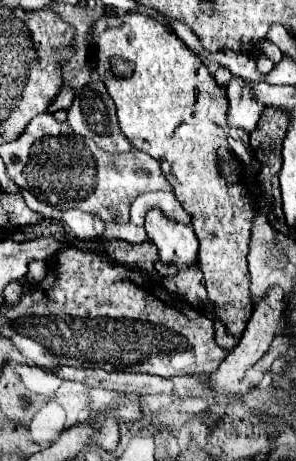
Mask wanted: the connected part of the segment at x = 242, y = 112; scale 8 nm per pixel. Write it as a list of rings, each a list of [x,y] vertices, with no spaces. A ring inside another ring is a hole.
[[[233,78],[227,86],[227,124],[231,128],[241,128],[251,134],[257,128],[261,118],[261,108],[249,94],[249,86],[243,84],[241,78]]]

